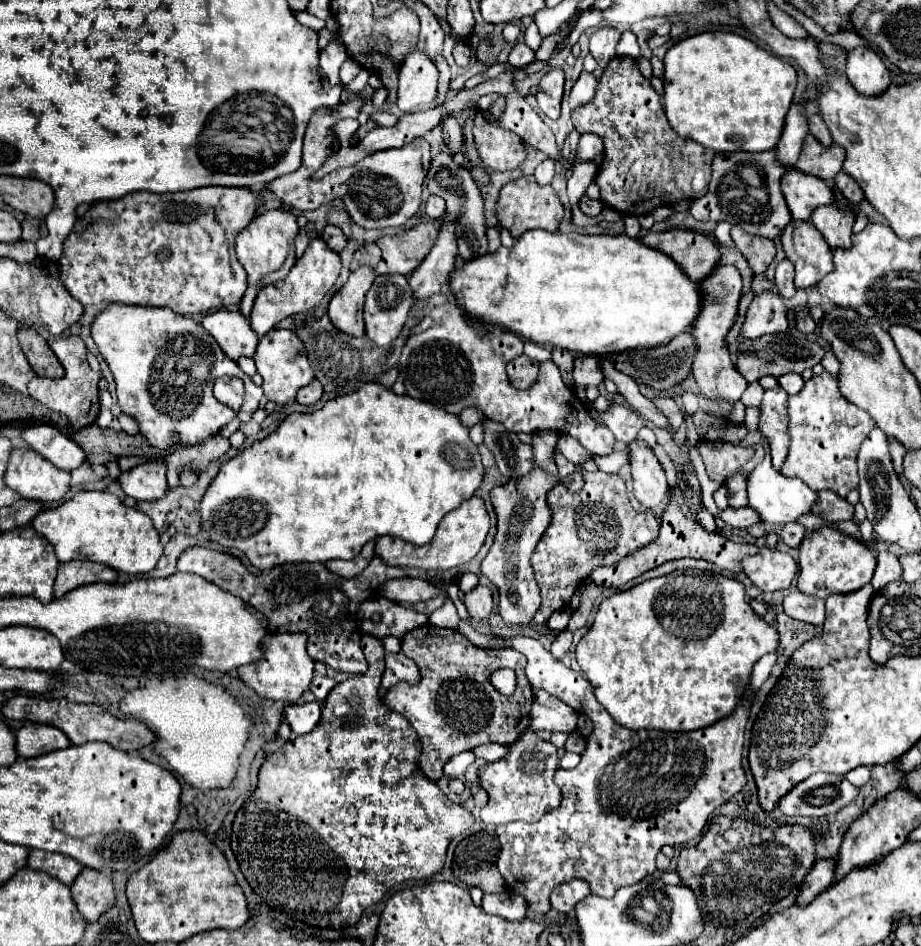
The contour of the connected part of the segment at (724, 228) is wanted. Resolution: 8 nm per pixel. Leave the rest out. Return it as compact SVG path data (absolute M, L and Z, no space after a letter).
M724 221L724 223L718 223L718 227L716 227L716 231L714 231L714 235L716 235L716 239L718 239L718 243L720 245L728 245L728 247L734 247L734 243L732 243L732 237L730 237L730 225Z

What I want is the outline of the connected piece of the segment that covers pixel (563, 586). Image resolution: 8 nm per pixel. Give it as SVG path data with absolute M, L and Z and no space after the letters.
M584 471L584 479L586 485L580 493L570 493L558 483L548 491L546 497L554 515L532 555L534 575L542 595L542 605L534 615L538 625L546 623L554 611L560 611L570 603L572 595L594 567L614 565L630 551L640 549L658 537L658 517L654 517L652 511L638 513L632 507L620 475Z

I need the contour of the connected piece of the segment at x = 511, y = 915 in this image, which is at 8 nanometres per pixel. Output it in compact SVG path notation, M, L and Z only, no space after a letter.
M488 893L482 897L482 907L486 913L504 917L504 919L524 919L528 915L528 903L524 903L524 897L514 893Z

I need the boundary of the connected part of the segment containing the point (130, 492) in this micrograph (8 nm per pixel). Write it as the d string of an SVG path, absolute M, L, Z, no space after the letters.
M142 463L130 471L124 471L118 479L128 497L138 501L160 499L166 489L166 467L162 463Z

